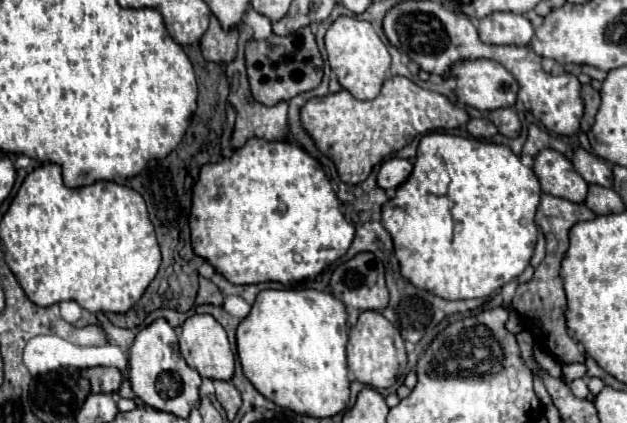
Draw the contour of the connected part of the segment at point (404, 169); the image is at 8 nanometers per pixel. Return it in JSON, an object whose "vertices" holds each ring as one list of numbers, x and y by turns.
{"vertices":[[389,159,381,165,377,183,385,191,395,191,399,185,403,185,413,171,413,163,407,159]]}

